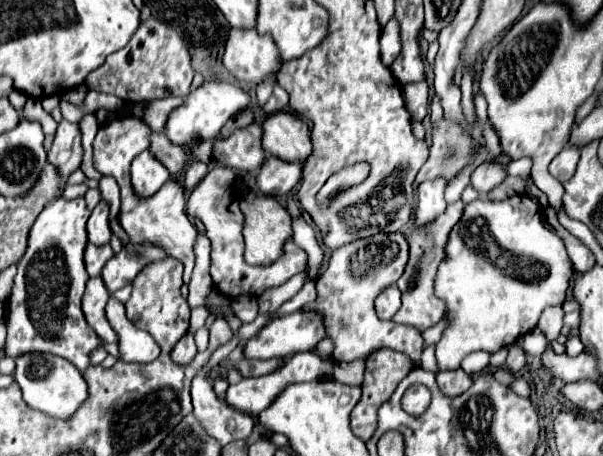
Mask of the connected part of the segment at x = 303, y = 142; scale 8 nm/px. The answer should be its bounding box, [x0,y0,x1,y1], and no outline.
[263,111,311,161]

